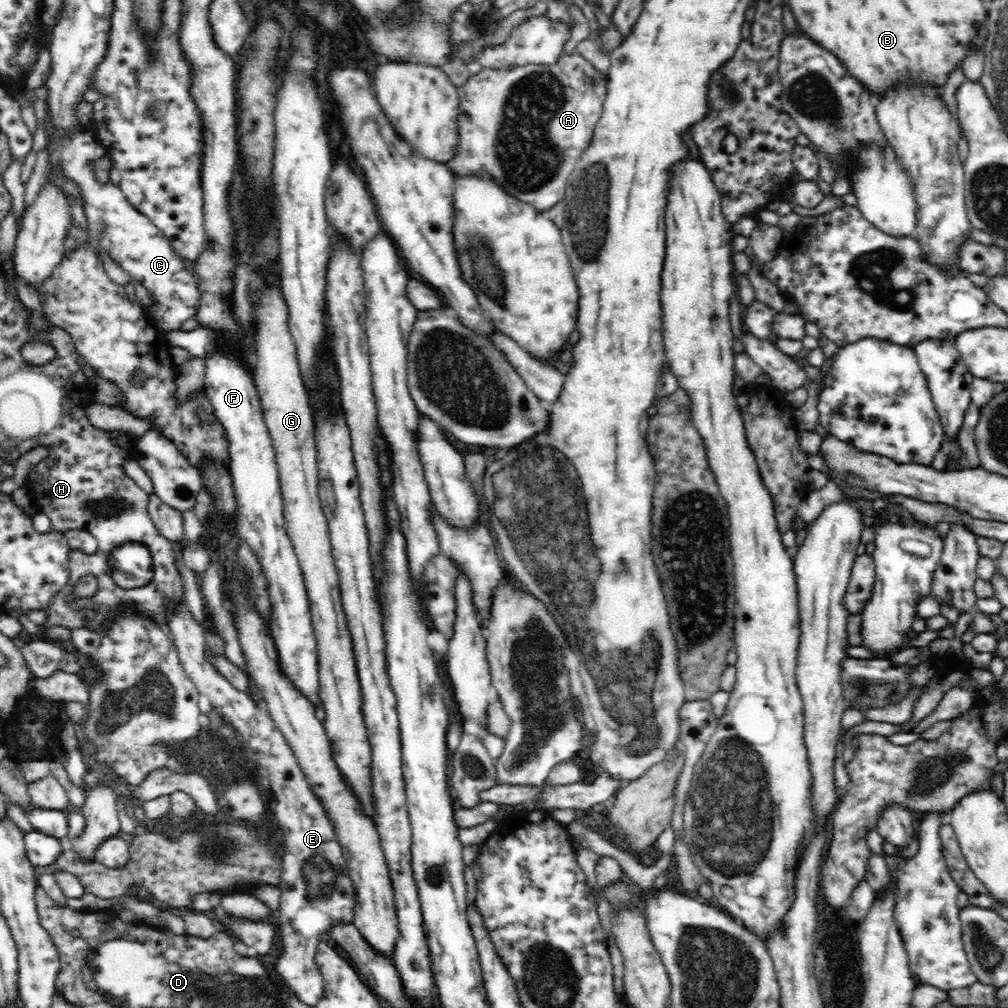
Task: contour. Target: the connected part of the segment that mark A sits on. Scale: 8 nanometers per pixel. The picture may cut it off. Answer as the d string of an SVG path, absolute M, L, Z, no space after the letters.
M562 49L562 54L552 66L530 63L503 67L502 71L481 67L478 74L470 74L470 79L458 88L459 138L456 139L454 158L447 162L447 166L454 178L486 175L510 196L531 203L538 211L547 212L564 200L570 173L592 142L607 95L607 77L599 74L578 49Z

